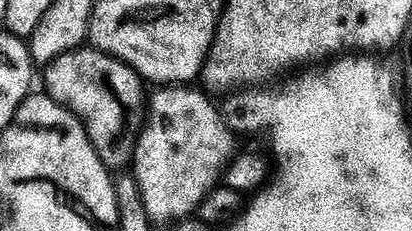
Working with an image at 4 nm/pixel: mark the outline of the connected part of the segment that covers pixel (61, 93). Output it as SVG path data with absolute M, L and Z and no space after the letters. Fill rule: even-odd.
M79 48L70 50L66 54L58 54L55 62L46 70L45 90L45 93L55 102L59 102L79 118L86 130L86 135L90 138L90 143L94 146L94 151L98 154L98 159L111 172L112 164L123 164L122 160L124 160L124 165L129 167L134 161L134 156L126 156L122 148L116 152L112 146L112 144L118 144L118 140L126 140L126 136L122 134L128 134L128 128L130 128L130 112L126 104L122 102L122 98L118 96L114 82L110 80L110 74L108 74L110 70L116 72L118 68L96 64L96 62L110 64L113 58L112 55L102 53L95 48ZM100 68L108 68L108 70L102 72Z

